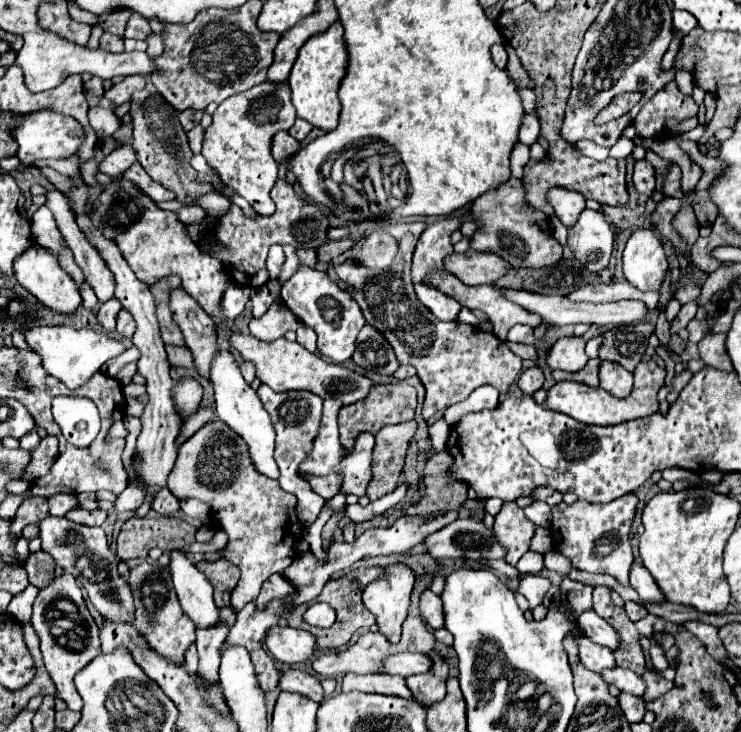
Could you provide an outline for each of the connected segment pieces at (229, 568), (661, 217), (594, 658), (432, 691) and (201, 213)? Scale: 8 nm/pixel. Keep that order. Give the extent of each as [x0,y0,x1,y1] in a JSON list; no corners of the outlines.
[[197,560,239,608],[651,196,687,254],[577,634,615,672],[407,650,447,708],[177,206,207,224]]

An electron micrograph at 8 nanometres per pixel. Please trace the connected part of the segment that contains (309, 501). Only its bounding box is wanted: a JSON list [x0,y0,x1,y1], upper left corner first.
[257,384,325,526]

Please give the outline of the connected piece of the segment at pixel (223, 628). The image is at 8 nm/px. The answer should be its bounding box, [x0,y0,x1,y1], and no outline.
[195,620,229,680]

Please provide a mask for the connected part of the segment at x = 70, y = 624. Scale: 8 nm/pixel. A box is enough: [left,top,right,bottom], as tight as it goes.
[31,572,101,710]

